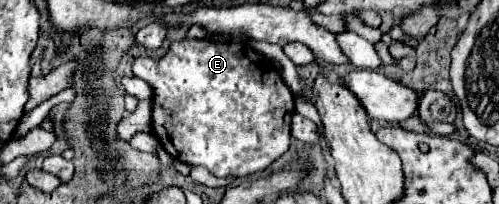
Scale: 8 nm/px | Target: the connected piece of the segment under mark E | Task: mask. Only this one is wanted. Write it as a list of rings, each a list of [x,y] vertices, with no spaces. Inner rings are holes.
[[[184,38],[172,42],[160,60],[148,56],[136,58],[132,72],[152,86],[152,132],[174,160],[188,166],[204,166],[216,178],[248,176],[266,170],[290,146],[290,118],[294,114],[292,90],[284,84],[274,62],[246,42]]]

